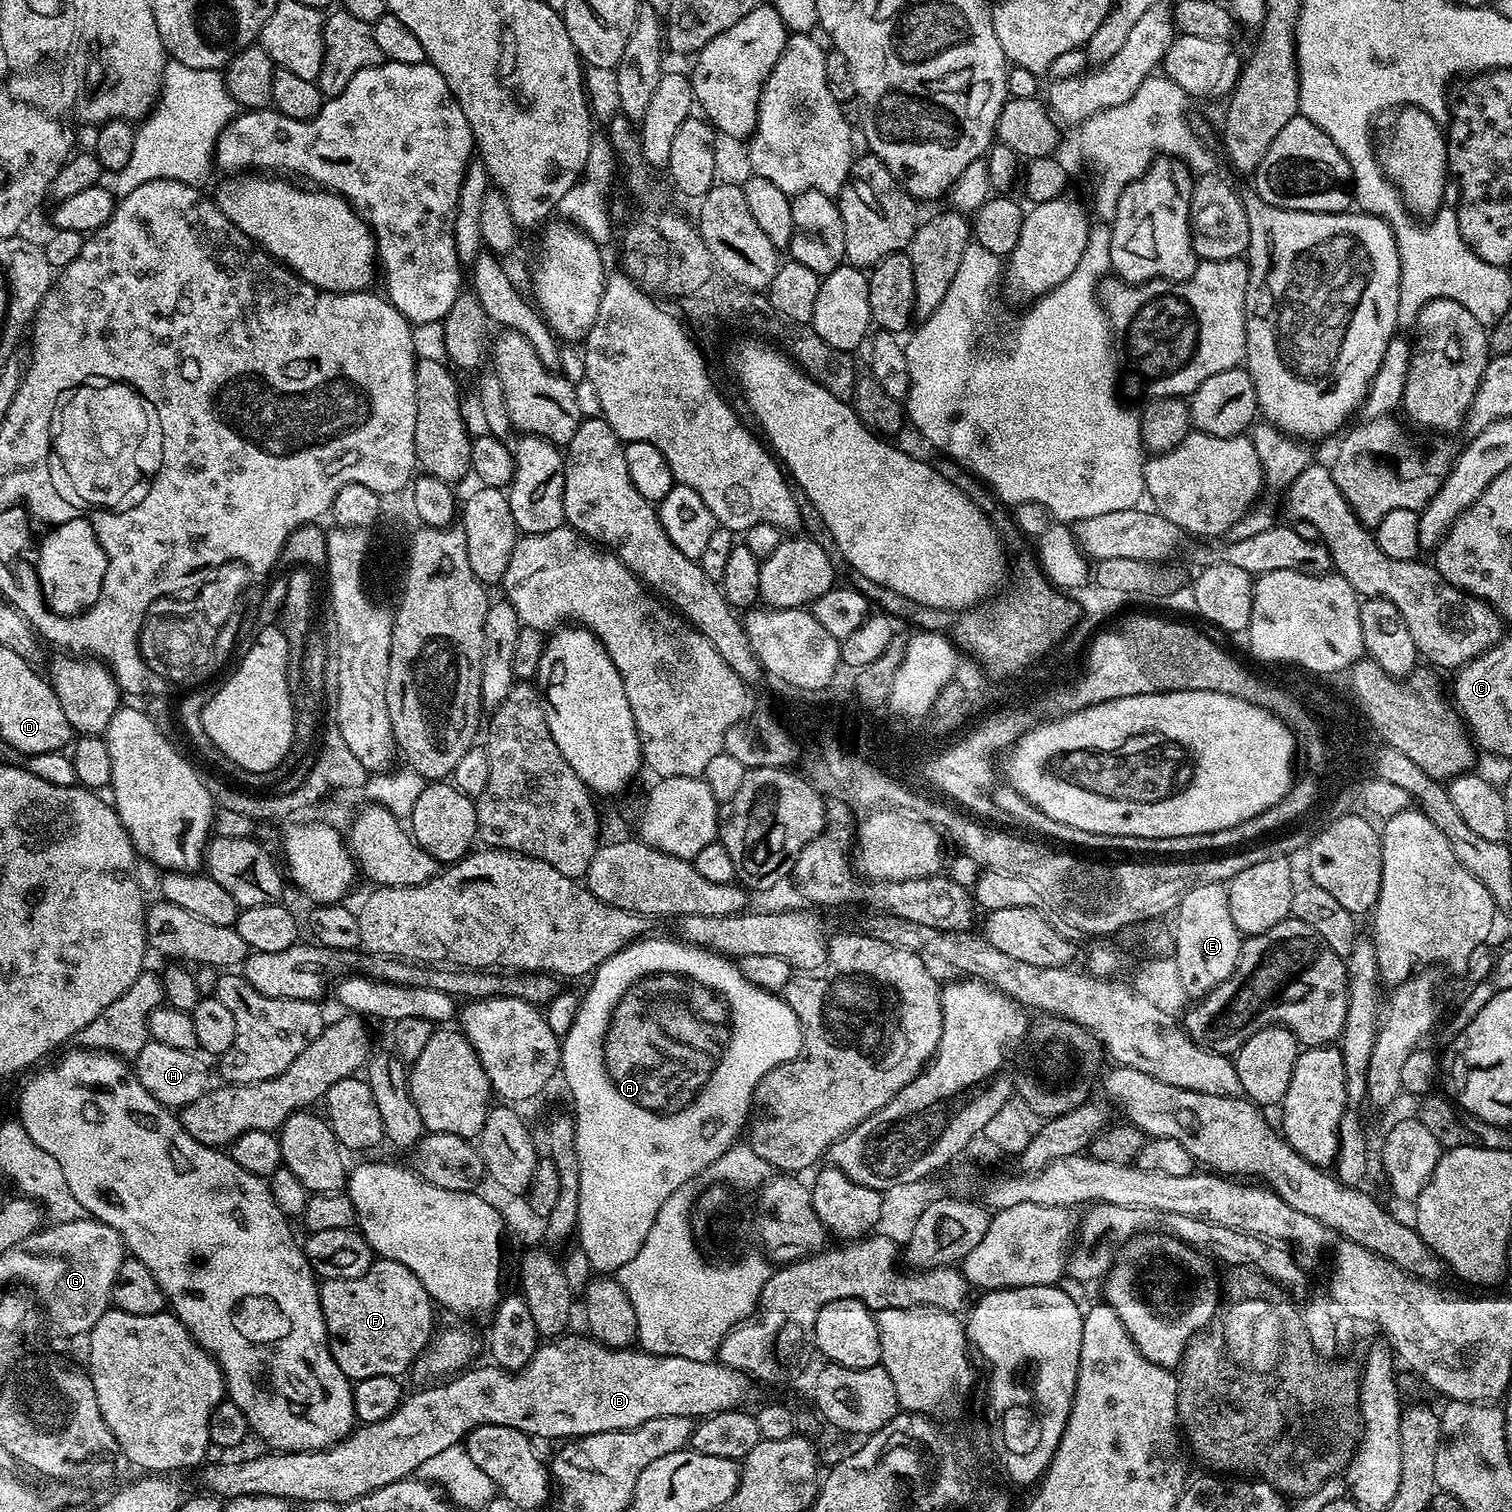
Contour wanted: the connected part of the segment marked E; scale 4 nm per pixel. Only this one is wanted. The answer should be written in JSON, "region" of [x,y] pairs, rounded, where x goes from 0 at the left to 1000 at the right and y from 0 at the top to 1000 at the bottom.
{"region":[[[810,585],[790,586],[782,594],[777,606],[776,633],[782,652],[786,659],[796,660],[813,647],[820,633],[821,620],[813,607],[812,587]]]}

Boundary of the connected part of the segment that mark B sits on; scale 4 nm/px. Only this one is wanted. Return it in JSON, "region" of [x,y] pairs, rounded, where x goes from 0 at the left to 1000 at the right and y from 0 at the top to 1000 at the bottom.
{"region":[[[374,882],[363,886],[362,888],[358,888],[354,892],[353,898],[351,898],[351,901],[345,907],[336,907],[333,905],[323,903],[323,905],[310,904],[309,906],[294,912],[293,914],[289,915],[288,917],[280,917],[273,922],[268,923],[265,926],[263,933],[258,937],[254,938],[253,940],[247,940],[247,942],[238,942],[235,946],[230,948],[228,952],[220,955],[218,958],[212,958],[211,960],[184,960],[178,960],[178,963],[169,963],[167,966],[156,966],[154,968],[140,968],[140,967],[134,969],[132,979],[135,981],[134,986],[136,987],[144,989],[146,991],[153,991],[155,989],[181,989],[181,991],[187,991],[191,993],[199,992],[201,995],[223,995],[227,996],[231,995],[232,992],[235,992],[238,989],[243,989],[244,987],[250,985],[253,983],[258,983],[264,979],[269,979],[273,975],[277,974],[278,970],[282,968],[284,964],[287,964],[290,962],[292,962],[292,959],[298,959],[298,956],[305,954],[316,943],[337,943],[340,946],[347,947],[351,951],[358,950],[360,952],[370,952],[375,953],[376,951],[383,951],[390,950],[390,948],[396,948],[396,947],[411,947],[411,946],[417,946],[425,943],[427,940],[430,940],[433,938],[443,938],[448,937],[448,938],[465,938],[466,937],[472,937],[476,934],[486,934],[491,932],[492,929],[497,923],[498,913],[493,910],[491,907],[486,907],[484,905],[479,904],[479,902],[472,901],[471,899],[460,899],[459,898],[448,898],[448,897],[434,897],[432,894],[425,893],[420,893],[417,891],[414,892],[400,892],[396,887],[386,884],[378,884],[379,882]]]}

